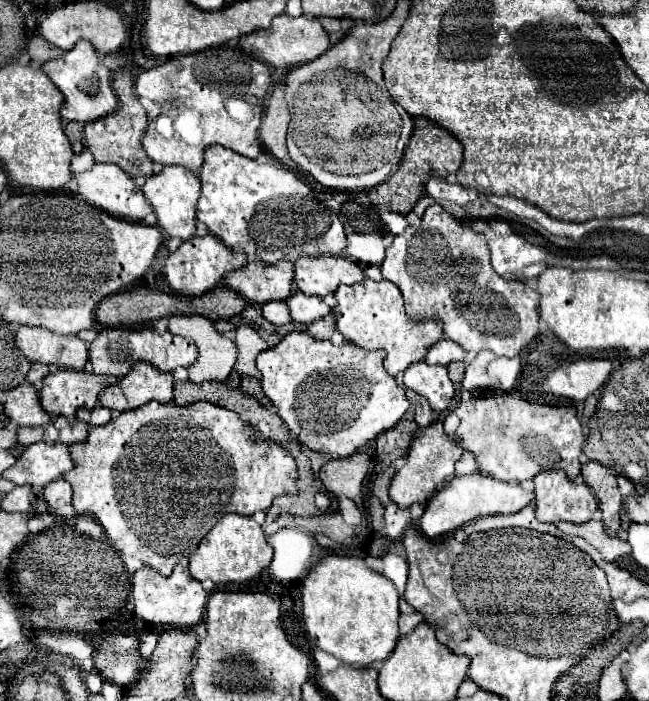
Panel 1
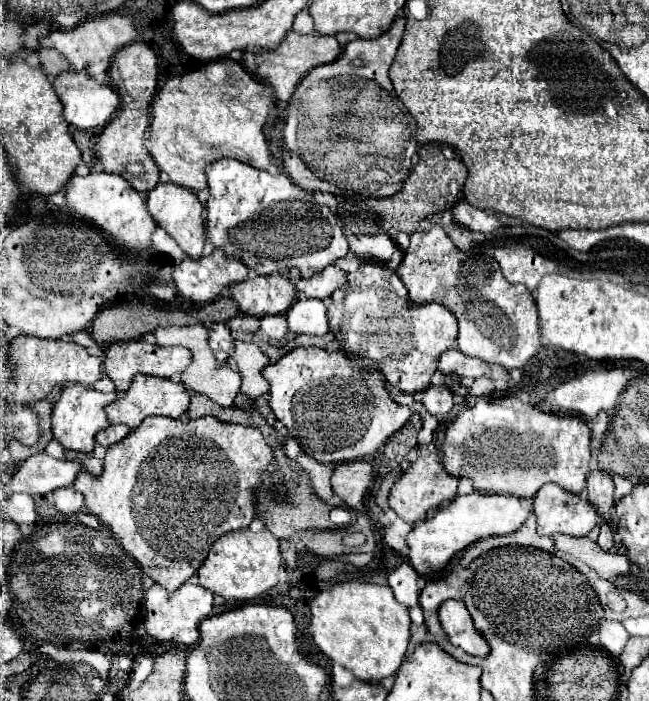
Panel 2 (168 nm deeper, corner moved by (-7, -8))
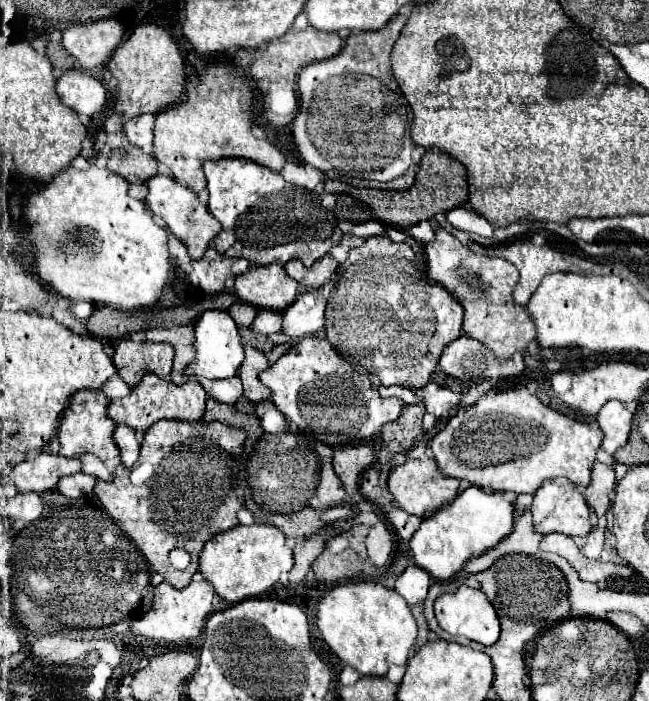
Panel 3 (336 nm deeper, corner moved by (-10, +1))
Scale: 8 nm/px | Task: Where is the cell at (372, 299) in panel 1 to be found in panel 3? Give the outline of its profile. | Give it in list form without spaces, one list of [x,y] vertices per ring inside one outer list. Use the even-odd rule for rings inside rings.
[[[388,236],[366,238],[364,244],[350,250],[346,262],[336,270],[334,290],[326,308],[326,338],[346,362],[370,372],[372,376],[382,376],[374,374],[378,370],[392,370],[396,376],[394,384],[412,390],[430,382],[442,350],[460,336],[464,318],[462,304],[440,284],[428,284],[424,274],[426,268],[420,264],[426,264],[426,258],[414,252],[406,242],[396,244]]]

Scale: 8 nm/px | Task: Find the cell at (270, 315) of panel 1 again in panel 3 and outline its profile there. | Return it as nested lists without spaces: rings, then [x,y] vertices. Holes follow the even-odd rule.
[[[260,310],[252,322],[252,330],[270,336],[282,330],[282,314],[270,314],[270,310]]]

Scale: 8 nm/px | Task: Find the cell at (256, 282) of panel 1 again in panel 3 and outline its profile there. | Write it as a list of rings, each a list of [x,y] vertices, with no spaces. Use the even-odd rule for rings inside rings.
[[[282,264],[250,268],[234,282],[236,294],[254,308],[282,312],[298,296],[298,282],[292,280]]]

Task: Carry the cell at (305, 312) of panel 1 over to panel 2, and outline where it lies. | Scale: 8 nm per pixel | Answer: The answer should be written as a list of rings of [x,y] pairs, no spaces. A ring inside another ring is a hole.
[[[299,299],[285,313],[291,333],[307,335],[325,335],[329,331],[327,307],[321,299]]]

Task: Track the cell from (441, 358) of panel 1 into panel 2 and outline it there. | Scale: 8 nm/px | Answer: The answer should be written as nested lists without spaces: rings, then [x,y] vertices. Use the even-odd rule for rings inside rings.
[[[449,349],[439,359],[439,371],[449,375],[455,373],[463,381],[473,381],[475,377],[495,377],[495,379],[507,379],[507,371],[501,365],[489,365],[481,359],[467,357],[459,349]]]

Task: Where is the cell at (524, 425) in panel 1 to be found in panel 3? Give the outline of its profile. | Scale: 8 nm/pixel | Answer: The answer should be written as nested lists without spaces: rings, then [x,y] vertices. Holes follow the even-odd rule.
[[[514,388],[492,396],[482,396],[476,406],[468,410],[458,410],[454,418],[446,424],[442,432],[432,438],[432,452],[438,468],[452,478],[464,478],[470,484],[492,490],[492,492],[514,492],[514,494],[534,494],[544,480],[564,476],[576,486],[590,484],[592,464],[602,442],[602,430],[588,426],[584,422],[572,420],[548,406],[544,406],[526,388]]]

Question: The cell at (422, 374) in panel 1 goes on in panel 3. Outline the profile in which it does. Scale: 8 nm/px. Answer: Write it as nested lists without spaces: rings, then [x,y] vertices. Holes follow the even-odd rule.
[[[430,382],[424,388],[416,390],[416,394],[424,400],[426,410],[430,414],[434,414],[436,418],[450,416],[450,410],[460,404],[460,394],[454,394],[452,390],[442,388],[442,386],[434,384],[434,382]]]

